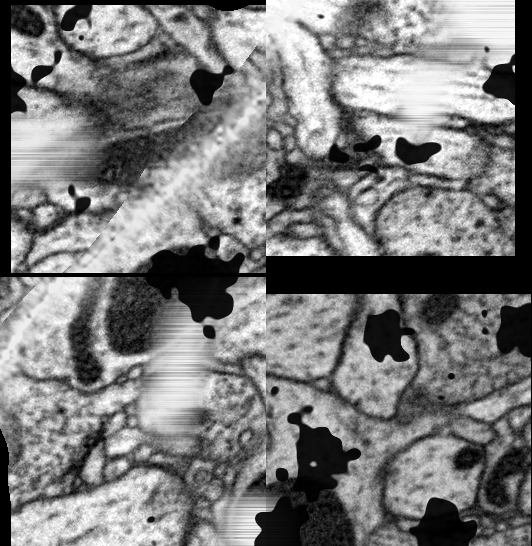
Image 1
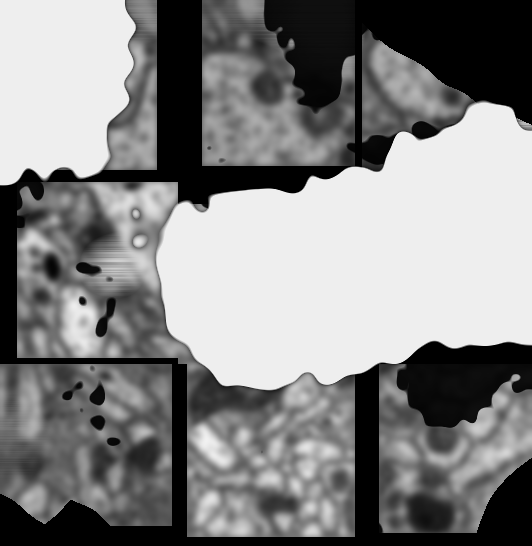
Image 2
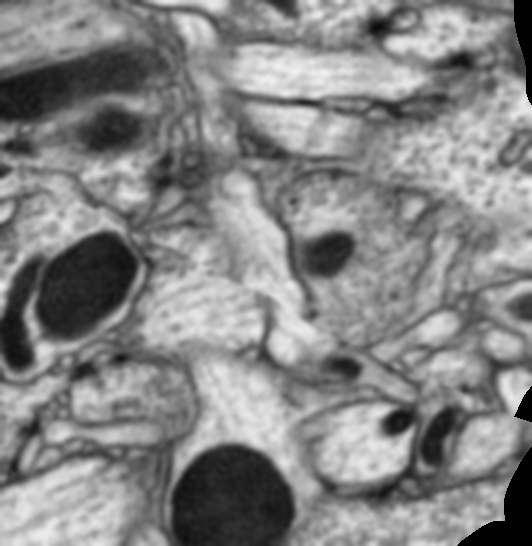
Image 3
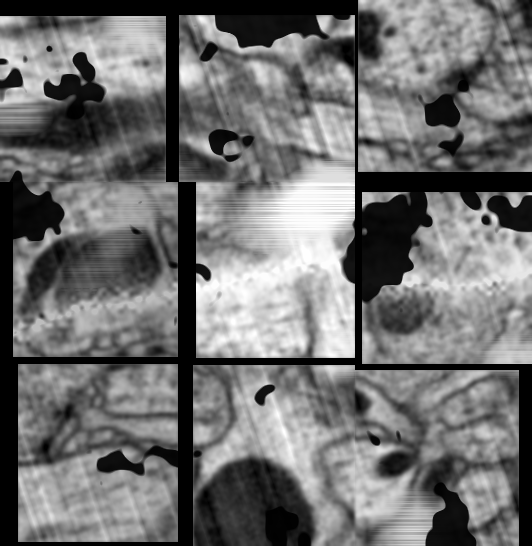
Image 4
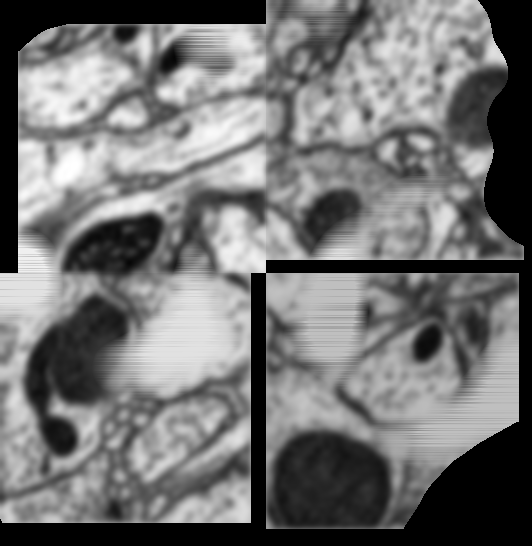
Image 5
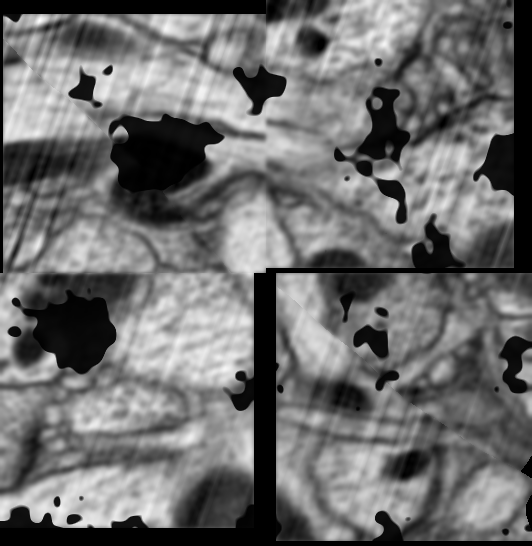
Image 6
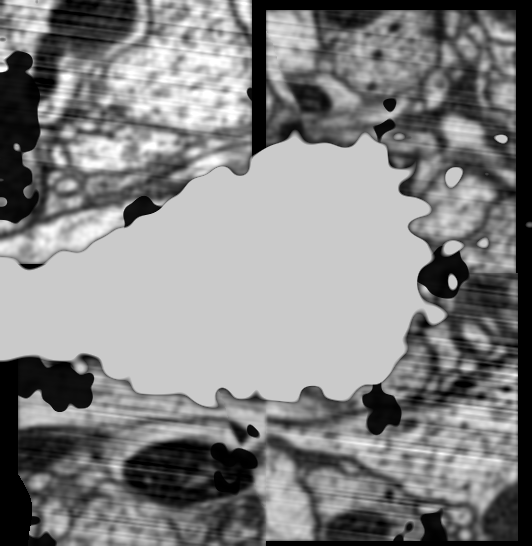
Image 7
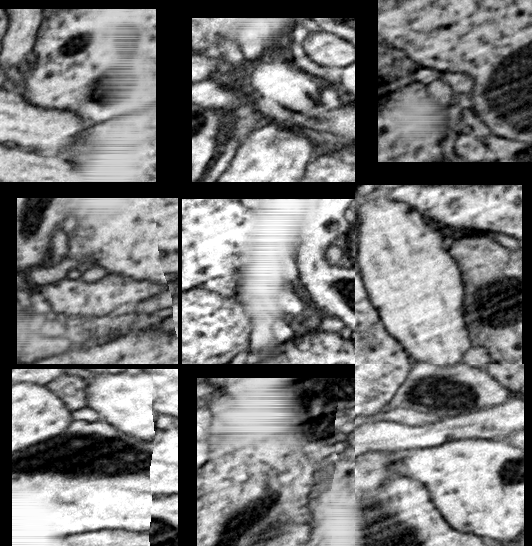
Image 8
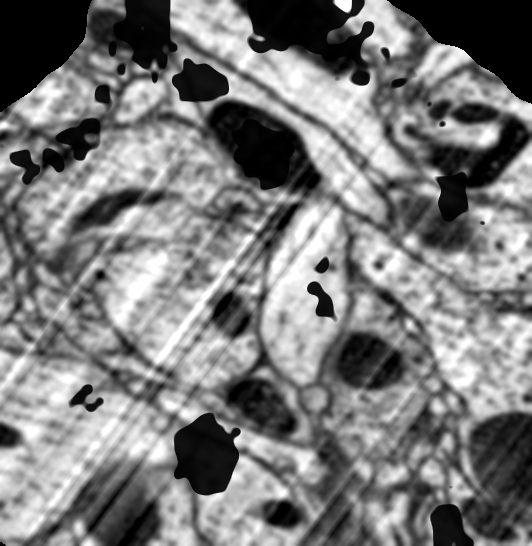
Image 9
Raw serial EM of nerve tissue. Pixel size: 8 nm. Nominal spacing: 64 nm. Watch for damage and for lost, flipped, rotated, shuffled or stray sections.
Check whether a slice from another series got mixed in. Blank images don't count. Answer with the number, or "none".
2

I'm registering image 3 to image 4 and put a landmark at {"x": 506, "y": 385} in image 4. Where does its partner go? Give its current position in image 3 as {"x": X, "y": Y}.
{"x": 455, "y": 316}

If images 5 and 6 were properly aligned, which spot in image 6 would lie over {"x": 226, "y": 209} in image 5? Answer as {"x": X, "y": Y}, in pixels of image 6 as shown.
{"x": 265, "y": 188}

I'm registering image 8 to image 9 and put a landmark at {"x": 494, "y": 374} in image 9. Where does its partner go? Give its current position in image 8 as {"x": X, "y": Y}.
{"x": 463, "y": 34}

